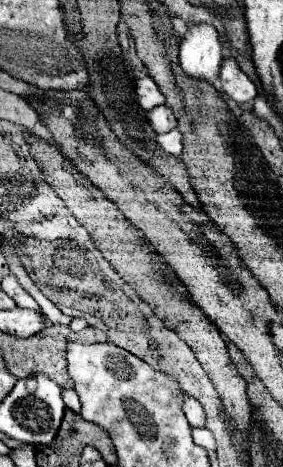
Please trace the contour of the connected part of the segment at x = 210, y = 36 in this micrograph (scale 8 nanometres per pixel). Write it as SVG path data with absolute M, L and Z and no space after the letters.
M212 24L192 26L180 42L180 68L186 76L212 84L218 92L222 66L222 46Z

